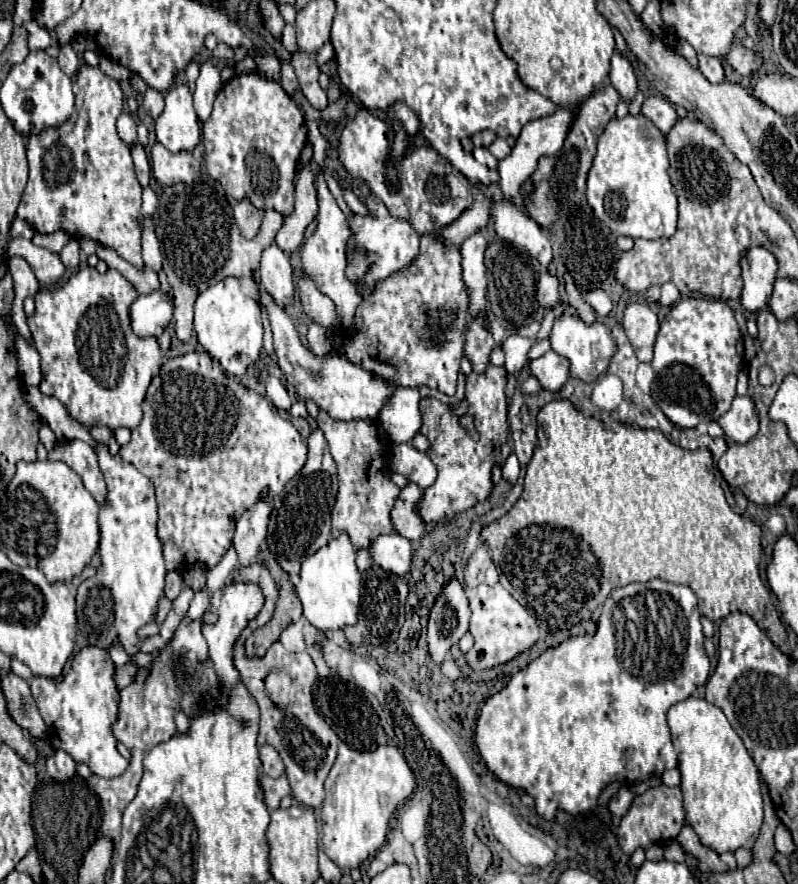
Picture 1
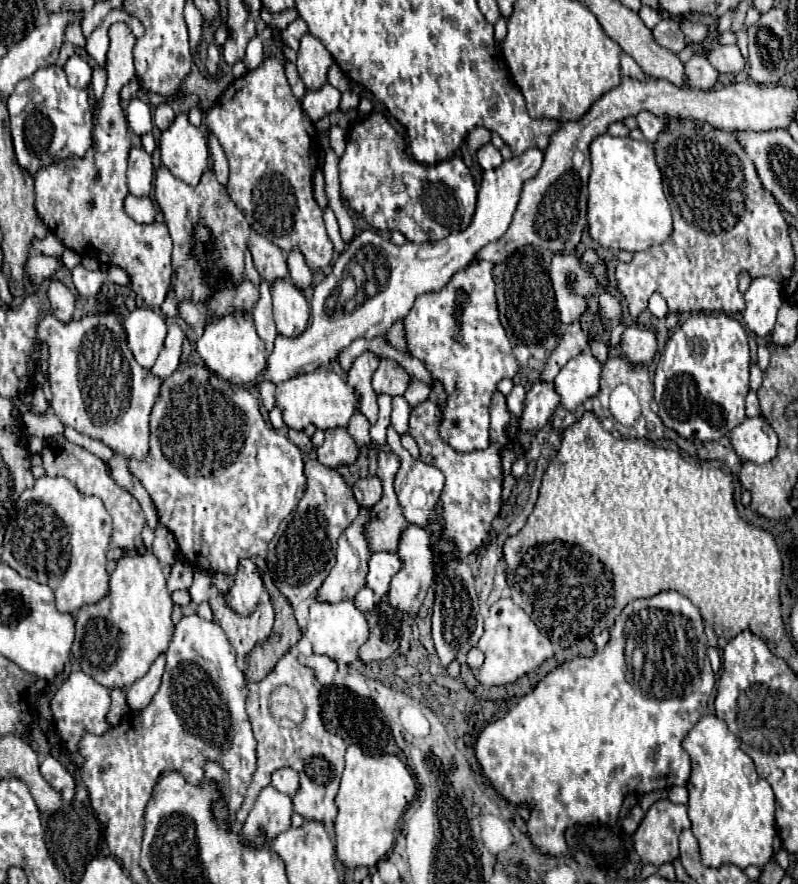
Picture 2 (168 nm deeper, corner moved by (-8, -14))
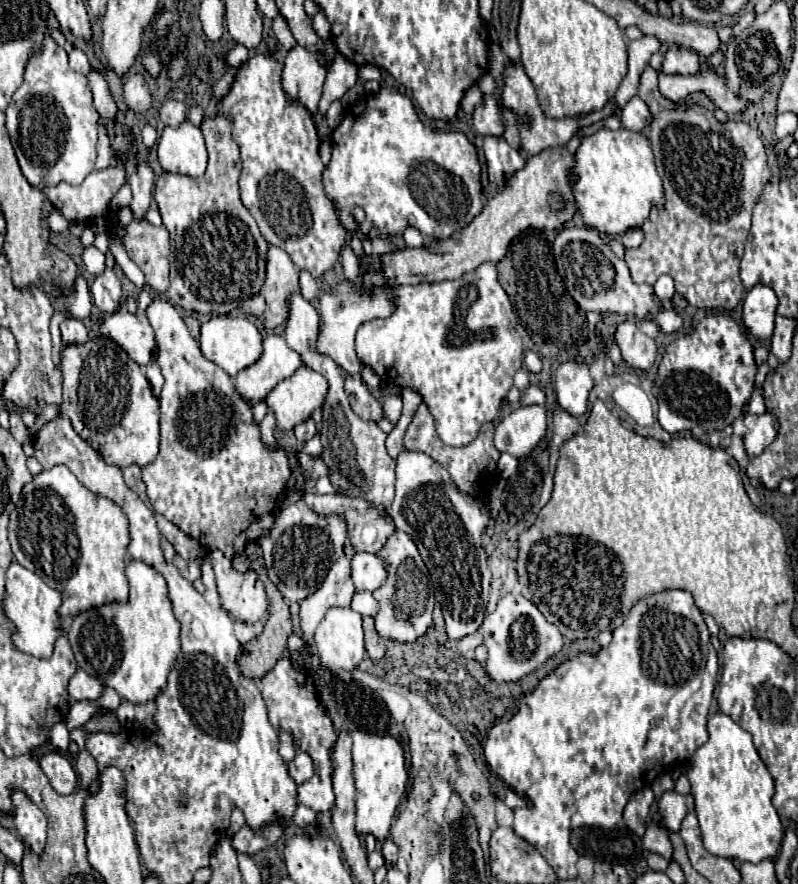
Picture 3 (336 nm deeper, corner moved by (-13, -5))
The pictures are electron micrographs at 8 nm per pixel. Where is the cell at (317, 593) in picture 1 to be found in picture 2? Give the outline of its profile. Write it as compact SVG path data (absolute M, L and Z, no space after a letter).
M341 601L337 605L329 605L329 603L311 603L311 611L309 611L309 625L307 625L307 633L305 637L311 641L313 645L313 653L319 655L327 655L331 657L335 663L353 663L357 659L357 651L359 647L367 641L369 637L369 627L365 621L365 615L361 615L353 601Z

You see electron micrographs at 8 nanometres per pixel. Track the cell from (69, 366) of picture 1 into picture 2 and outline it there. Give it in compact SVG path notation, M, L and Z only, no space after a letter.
M95 313L63 325L53 315L45 315L39 323L39 339L49 345L49 381L53 389L51 405L57 419L87 437L103 441L113 449L113 453L127 459L145 459L149 451L149 413L159 395L161 379L139 367L127 347L121 321L113 313Z

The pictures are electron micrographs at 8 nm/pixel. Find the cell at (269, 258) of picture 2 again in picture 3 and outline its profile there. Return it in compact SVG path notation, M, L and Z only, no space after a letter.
M270 246L266 254L266 280L262 286L266 310L260 324L264 330L276 330L286 322L286 298L292 290L298 292L298 266L292 264L290 256L282 248Z

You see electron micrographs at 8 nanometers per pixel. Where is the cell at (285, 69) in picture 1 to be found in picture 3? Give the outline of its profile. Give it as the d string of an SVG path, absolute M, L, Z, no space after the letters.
M276 16L276 18L274 18L272 30L274 30L278 42L280 42L286 50L290 50L292 46L296 46L296 40L294 40L294 36L292 36L292 32L290 32L290 28L288 28L288 24L286 24L286 20L284 20L282 16Z

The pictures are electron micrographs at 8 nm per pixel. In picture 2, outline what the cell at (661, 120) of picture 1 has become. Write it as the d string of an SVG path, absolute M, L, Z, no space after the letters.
M641 111L637 115L637 127L641 129L643 137L649 141L649 143L655 143L657 141L657 135L663 131L665 127L665 121L661 117L655 117L653 113L649 111Z

